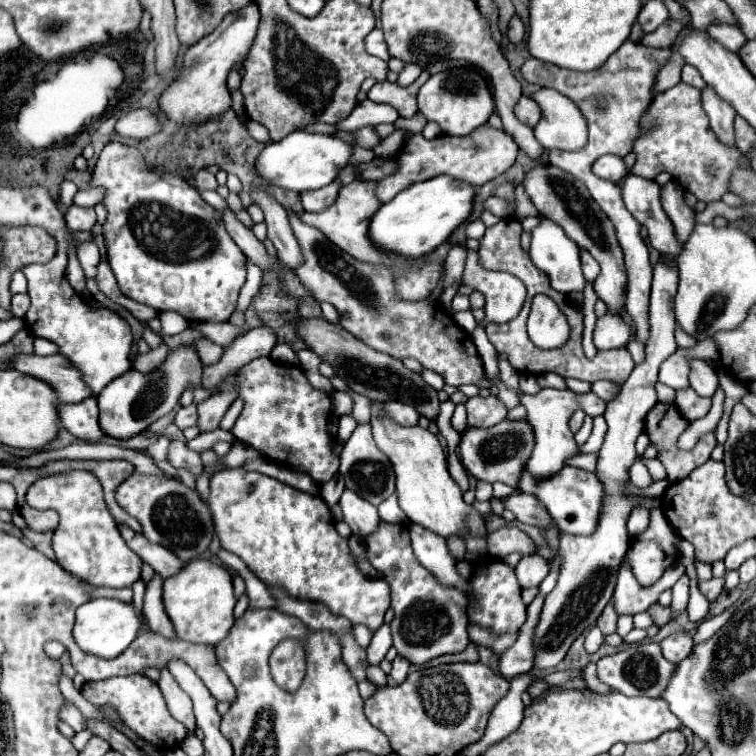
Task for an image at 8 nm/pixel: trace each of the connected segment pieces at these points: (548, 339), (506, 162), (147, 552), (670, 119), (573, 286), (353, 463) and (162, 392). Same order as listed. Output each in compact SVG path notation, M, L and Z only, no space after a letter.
M536 295L532 299L532 309L528 315L528 335L538 347L544 349L554 349L556 345L566 343L568 321L550 297Z
M482 125L464 137L440 135L436 139L428 141L422 135L412 135L396 157L398 165L400 165L398 171L394 175L388 175L382 181L378 181L376 195L382 203L388 203L402 189L414 185L418 181L438 177L438 175L450 175L450 177L456 177L456 179L462 179L462 181L468 181L468 183L480 187L484 183L492 181L494 177L502 175L506 169L510 169L516 161L518 151L520 151L518 145L506 131L494 129L490 125Z
M120 525L120 535L124 537L124 541L130 545L130 549L146 563L150 563L154 567L156 573L160 573L164 579L172 577L174 573L178 573L184 567L184 561L180 561L174 553L170 553L166 547L162 545L154 545L150 543L144 535L134 533L130 527Z
M678 83L676 87L658 93L646 111L642 125L644 133L634 143L636 163L630 171L632 175L654 179L658 173L668 171L686 191L694 193L704 203L712 203L720 201L730 191L730 177L734 169L750 167L748 155L736 153L734 147L718 141L708 125L706 113L702 113L700 91L686 83Z
M540 221L540 225L532 231L532 243L530 243L530 259L532 263L544 271L550 277L550 285L560 291L560 293L572 293L572 291L582 291L586 279L582 277L580 271L580 249L562 233L562 228L558 225L550 225L550 221Z
M370 423L358 425L354 429L352 437L344 443L342 453L340 453L340 471L338 473L344 477L346 489L358 493L362 499L370 501L372 505L380 505L384 499L388 499L396 491L394 469L392 469L388 457L376 447L372 433L370 433Z
M180 345L180 347L170 349L166 361L158 369L148 373L148 375L158 375L158 379L148 377L136 369L126 371L124 375L110 381L110 385L106 385L106 389L102 389L102 393L98 395L102 429L110 437L116 437L116 439L130 439L130 437L140 435L156 419L164 417L178 405L184 389L200 387L202 371L204 371L204 365L202 365L194 345L188 345L188 347Z

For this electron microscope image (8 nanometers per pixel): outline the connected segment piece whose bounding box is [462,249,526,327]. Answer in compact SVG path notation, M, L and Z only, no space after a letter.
M466 249L465 269L462 275L462 284L484 293L486 305L484 306L485 318L481 325L488 323L506 323L518 315L522 309L526 287L522 281L510 273L502 271L488 271L480 265L478 253Z

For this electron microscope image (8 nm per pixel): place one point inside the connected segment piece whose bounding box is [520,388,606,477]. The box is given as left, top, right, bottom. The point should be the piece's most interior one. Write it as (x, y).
(549, 411)

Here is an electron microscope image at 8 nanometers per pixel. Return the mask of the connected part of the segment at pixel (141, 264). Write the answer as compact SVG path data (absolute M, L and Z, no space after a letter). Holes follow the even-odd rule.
M110 141L98 155L92 169L90 187L106 189L102 205L106 207L108 219L104 223L102 235L110 269L118 281L120 291L126 297L156 311L176 311L190 323L218 321L232 315L240 289L246 281L246 257L226 233L220 213L212 205L208 205L194 187L190 187L176 173L156 171L146 163L144 155L136 147L124 145L120 141ZM180 214L186 216L186 225L182 223L182 237Z

